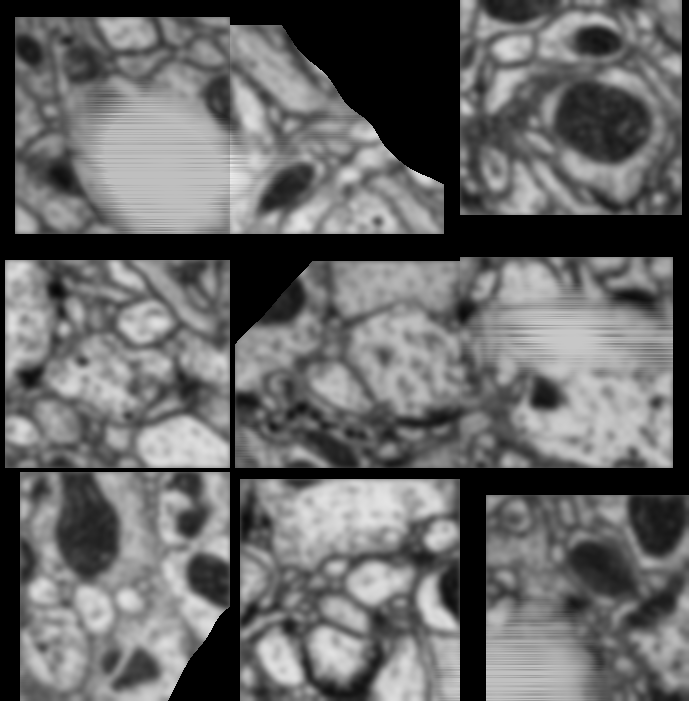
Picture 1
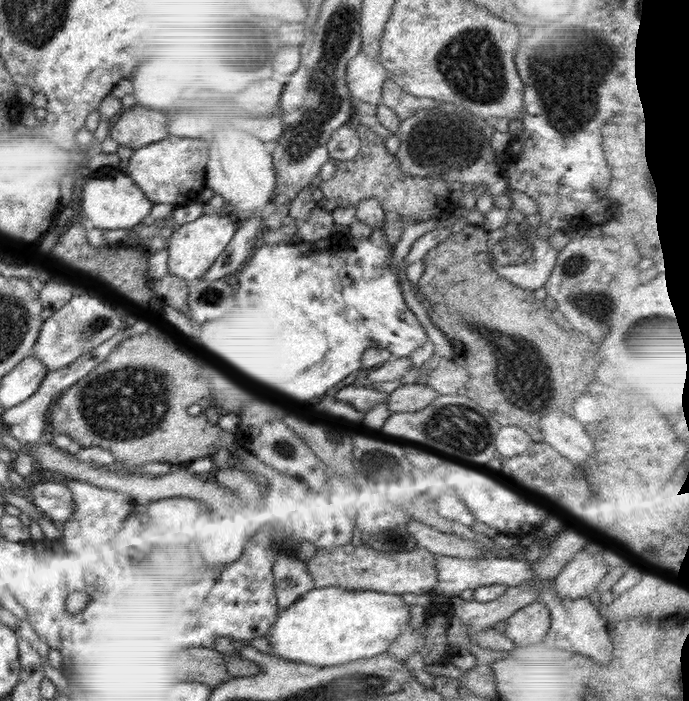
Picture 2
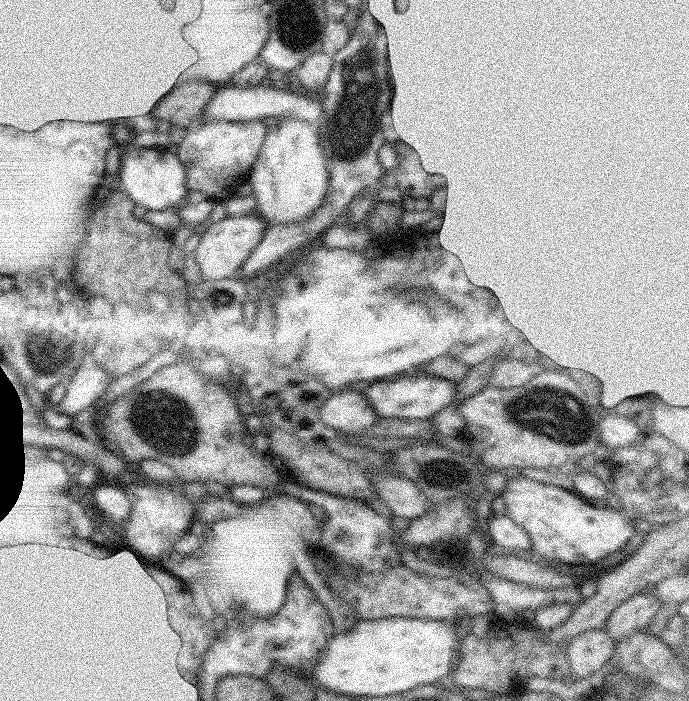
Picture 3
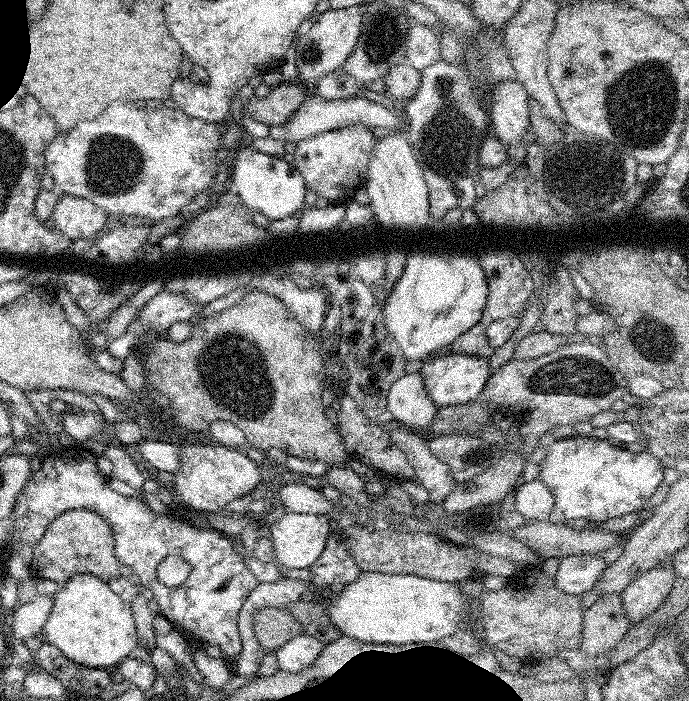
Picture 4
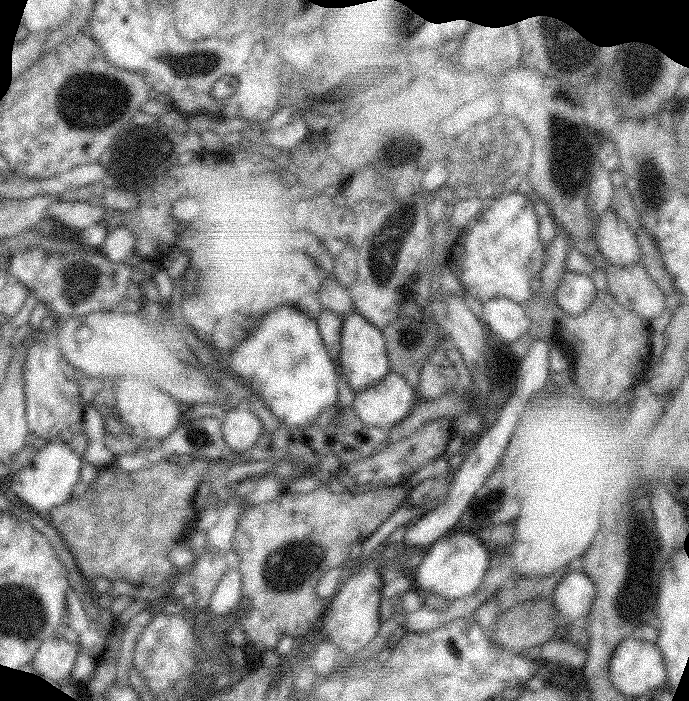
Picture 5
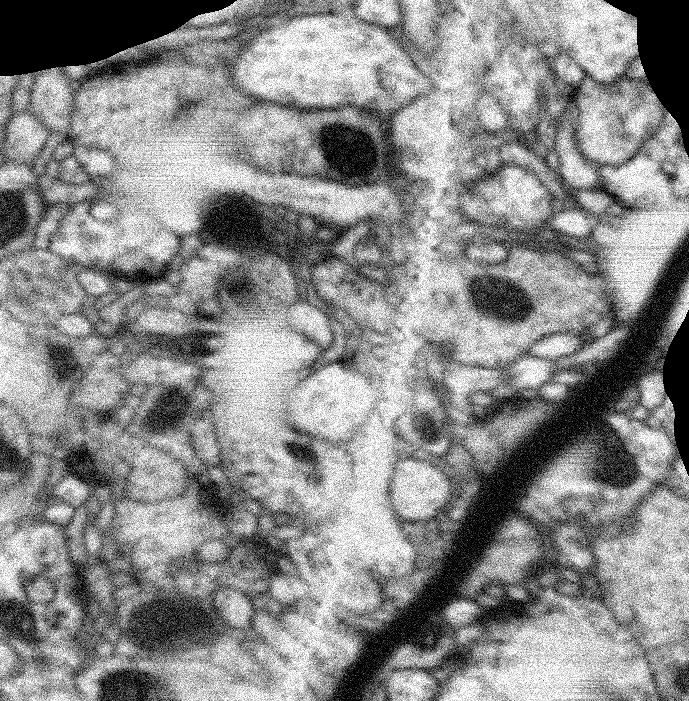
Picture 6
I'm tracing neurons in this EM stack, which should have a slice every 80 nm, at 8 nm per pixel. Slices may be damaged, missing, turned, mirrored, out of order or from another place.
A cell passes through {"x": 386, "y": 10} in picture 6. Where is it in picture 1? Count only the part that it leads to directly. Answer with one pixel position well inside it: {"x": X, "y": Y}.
{"x": 18, "y": 430}

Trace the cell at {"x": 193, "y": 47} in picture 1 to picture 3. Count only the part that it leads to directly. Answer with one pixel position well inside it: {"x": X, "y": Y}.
{"x": 506, "y": 374}

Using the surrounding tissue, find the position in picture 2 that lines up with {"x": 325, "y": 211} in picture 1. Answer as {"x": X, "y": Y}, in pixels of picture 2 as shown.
{"x": 381, "y": 37}

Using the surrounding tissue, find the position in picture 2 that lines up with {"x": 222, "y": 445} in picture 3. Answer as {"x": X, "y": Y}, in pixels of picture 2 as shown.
{"x": 184, "y": 422}

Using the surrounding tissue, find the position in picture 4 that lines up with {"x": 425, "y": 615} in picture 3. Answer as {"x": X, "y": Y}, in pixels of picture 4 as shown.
{"x": 445, "y": 575}

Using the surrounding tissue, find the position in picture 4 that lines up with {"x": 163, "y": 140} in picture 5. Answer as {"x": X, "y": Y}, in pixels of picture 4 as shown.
{"x": 606, "y": 197}

